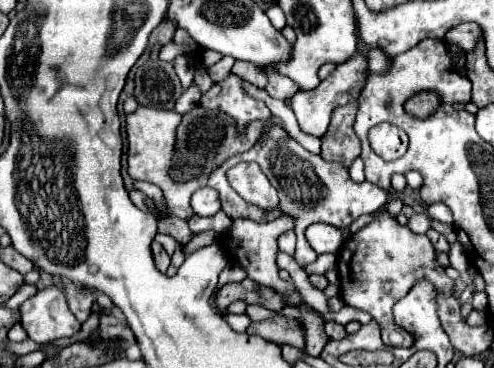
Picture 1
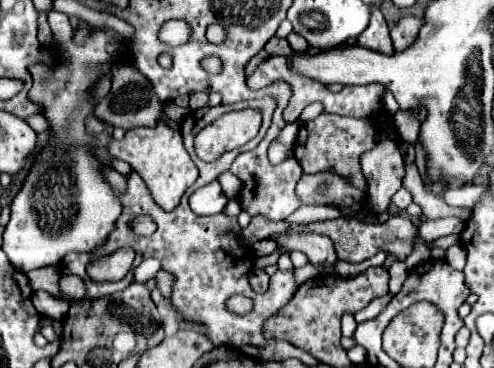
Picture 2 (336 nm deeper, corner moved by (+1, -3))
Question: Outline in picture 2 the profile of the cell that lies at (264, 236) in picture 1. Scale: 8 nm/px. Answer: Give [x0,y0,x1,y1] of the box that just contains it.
[277,234,336,268]

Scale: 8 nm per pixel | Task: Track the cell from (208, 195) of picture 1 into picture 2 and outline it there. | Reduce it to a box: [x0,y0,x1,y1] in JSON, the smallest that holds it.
[190,180,228,216]

